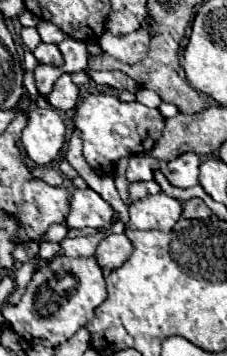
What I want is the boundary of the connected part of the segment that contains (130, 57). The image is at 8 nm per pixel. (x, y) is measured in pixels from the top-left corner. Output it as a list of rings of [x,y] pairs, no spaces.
[[[145,20],[141,24],[141,28],[137,28],[135,32],[127,34],[127,36],[113,36],[111,32],[105,32],[99,38],[99,46],[113,58],[117,58],[119,62],[125,64],[137,64],[147,56],[149,50],[149,30],[151,30],[151,22]]]

